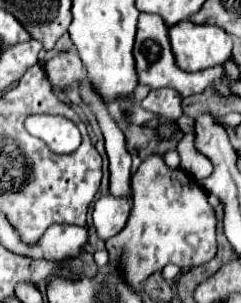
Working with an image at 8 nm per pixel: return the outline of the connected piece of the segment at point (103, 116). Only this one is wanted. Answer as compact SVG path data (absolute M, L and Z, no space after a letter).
M88 79L80 81L78 87L80 87L82 101L96 115L98 125L100 125L102 135L104 135L104 145L106 145L106 153L110 159L110 193L116 197L128 195L130 193L132 159L130 159L130 153L126 149L124 133L120 131L116 119L108 111L108 105L104 105L104 101L100 101L100 97L96 97L96 93L92 93L92 85L88 85Z

